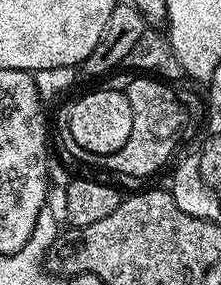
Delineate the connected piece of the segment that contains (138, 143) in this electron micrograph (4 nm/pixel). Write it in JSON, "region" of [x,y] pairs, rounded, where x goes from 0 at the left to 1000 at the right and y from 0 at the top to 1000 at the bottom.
{"region":[[[715,270],[620,274],[638,277],[611,277],[566,305],[575,351],[602,382],[602,467],[584,467],[584,495],[566,495],[529,537],[425,547],[421,572],[520,614],[597,614],[611,628],[647,628],[715,586],[747,582],[756,554],[805,523],[828,456],[846,446],[846,375],[810,351],[769,288]]]}

